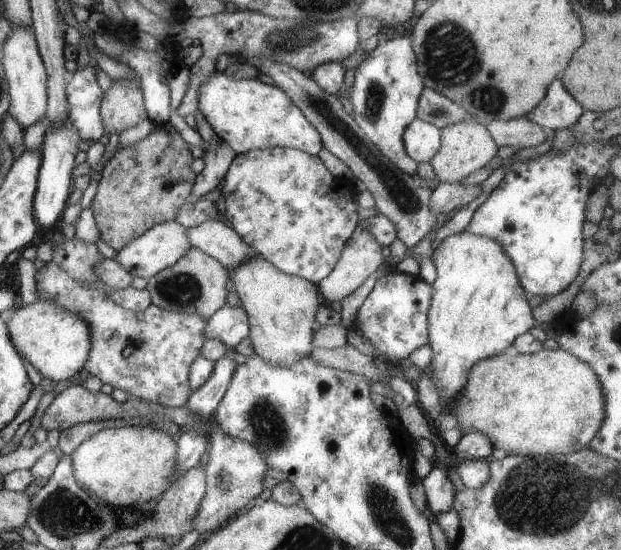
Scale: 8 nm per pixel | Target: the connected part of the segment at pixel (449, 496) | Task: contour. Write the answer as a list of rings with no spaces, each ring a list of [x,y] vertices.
[[[435,467],[425,479],[420,481],[427,495],[427,506],[433,515],[441,515],[453,508],[457,490],[449,479],[448,471],[450,470]]]

